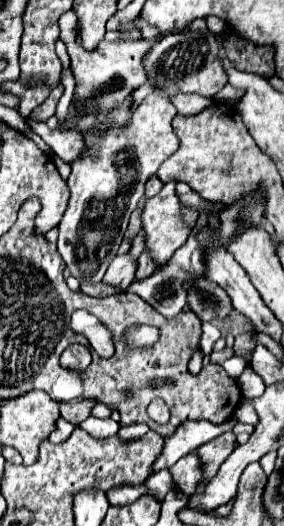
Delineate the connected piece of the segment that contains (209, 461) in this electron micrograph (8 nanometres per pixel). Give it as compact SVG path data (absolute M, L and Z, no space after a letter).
M225 432L225 434L217 436L215 440L203 444L197 450L199 452L199 460L203 460L203 484L199 484L199 488L195 488L195 492L191 496L197 496L203 490L203 486L207 484L207 480L215 476L219 466L233 452L233 442L235 442L235 434L233 432Z

